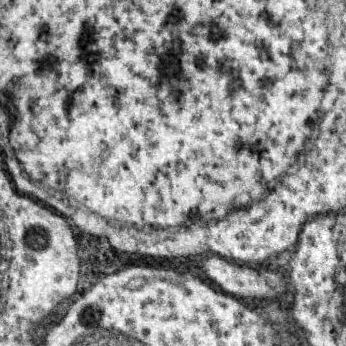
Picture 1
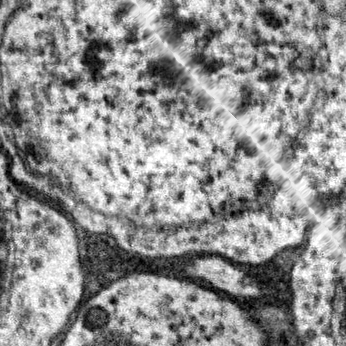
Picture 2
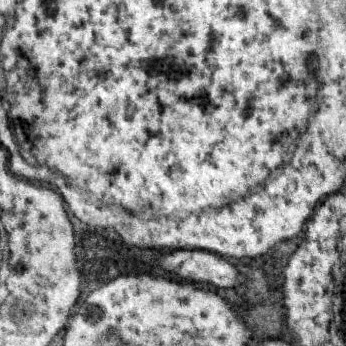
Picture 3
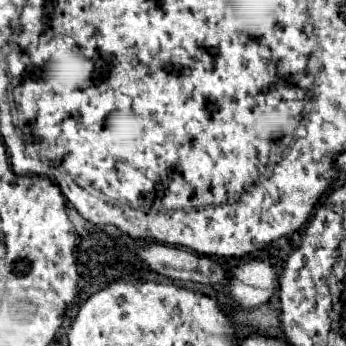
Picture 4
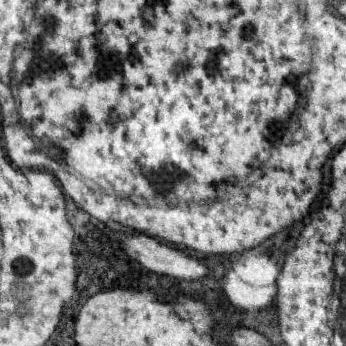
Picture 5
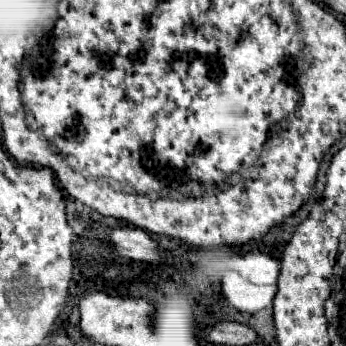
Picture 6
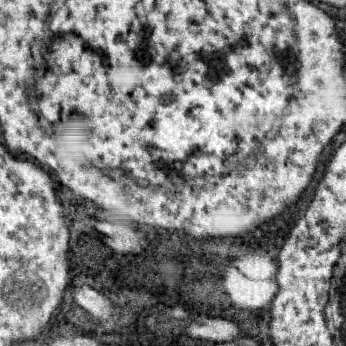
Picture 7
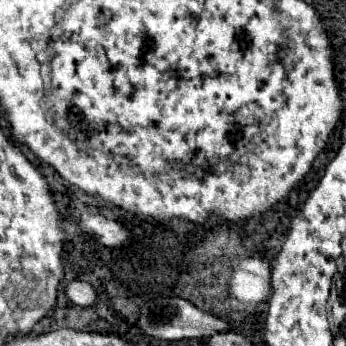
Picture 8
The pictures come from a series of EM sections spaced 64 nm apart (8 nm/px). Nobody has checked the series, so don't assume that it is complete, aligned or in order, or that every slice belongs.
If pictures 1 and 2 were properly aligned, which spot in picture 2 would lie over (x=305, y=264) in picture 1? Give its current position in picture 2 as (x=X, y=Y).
(x=309, y=268)

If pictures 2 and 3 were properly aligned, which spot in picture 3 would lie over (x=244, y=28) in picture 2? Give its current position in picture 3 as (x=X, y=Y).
(x=248, y=32)

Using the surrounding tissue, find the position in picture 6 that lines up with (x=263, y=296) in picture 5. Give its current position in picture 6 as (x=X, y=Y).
(x=263, y=296)

